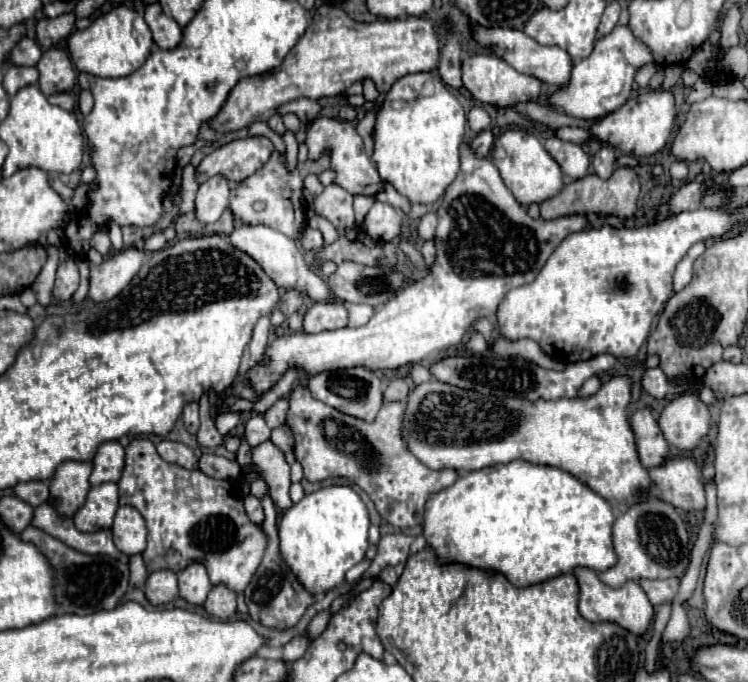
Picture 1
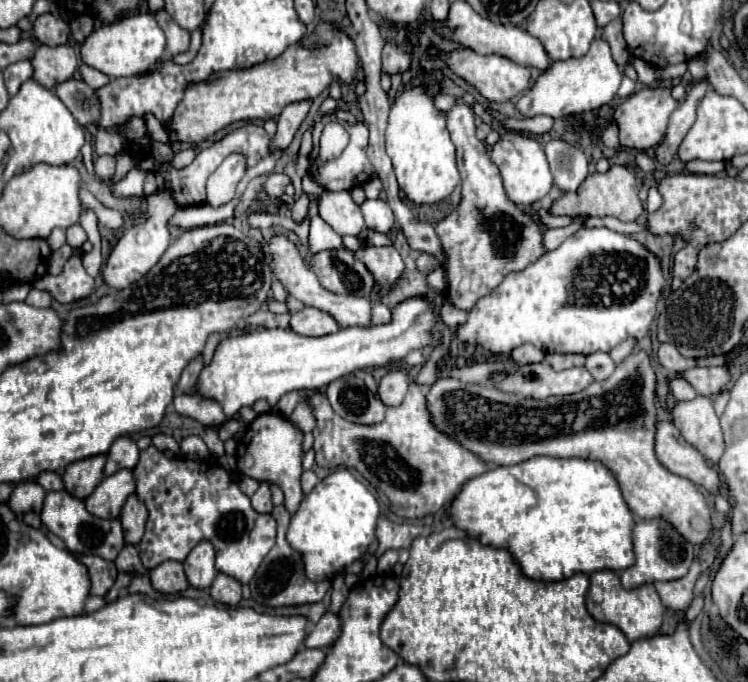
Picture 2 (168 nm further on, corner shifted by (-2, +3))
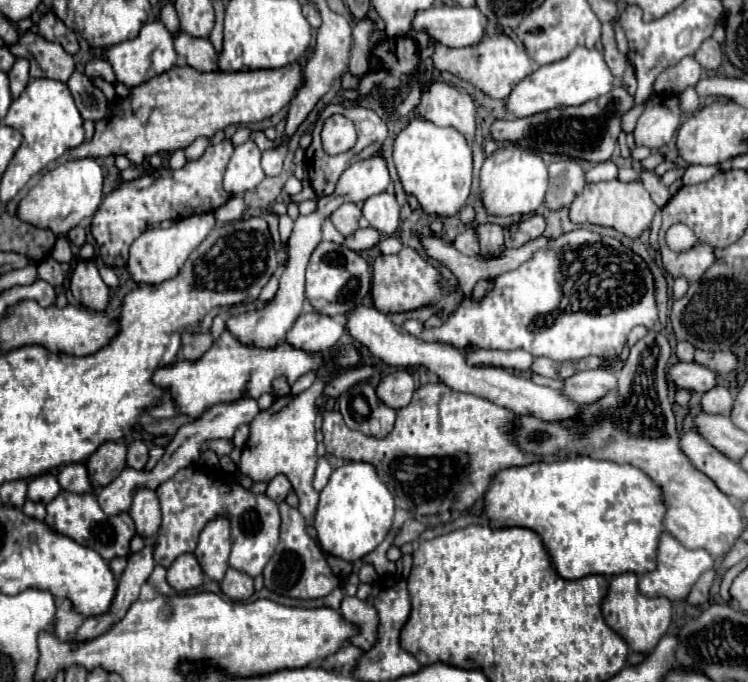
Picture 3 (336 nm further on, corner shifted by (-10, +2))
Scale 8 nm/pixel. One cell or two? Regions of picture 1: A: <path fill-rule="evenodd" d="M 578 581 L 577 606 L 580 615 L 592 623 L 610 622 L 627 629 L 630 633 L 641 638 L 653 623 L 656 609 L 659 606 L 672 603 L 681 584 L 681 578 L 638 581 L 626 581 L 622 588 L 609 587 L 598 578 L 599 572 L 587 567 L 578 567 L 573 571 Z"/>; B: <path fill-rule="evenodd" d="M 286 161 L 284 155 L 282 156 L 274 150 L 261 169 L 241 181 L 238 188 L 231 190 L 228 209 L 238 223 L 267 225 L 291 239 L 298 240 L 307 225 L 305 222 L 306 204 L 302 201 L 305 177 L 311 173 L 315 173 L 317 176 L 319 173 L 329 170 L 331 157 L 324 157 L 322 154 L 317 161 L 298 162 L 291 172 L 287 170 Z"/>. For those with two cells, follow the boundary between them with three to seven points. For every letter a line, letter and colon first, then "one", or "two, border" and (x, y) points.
A: two, border (638, 581), (646, 595), (655, 609)
B: one

